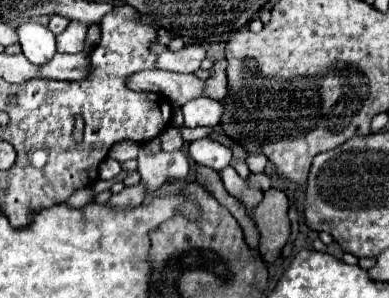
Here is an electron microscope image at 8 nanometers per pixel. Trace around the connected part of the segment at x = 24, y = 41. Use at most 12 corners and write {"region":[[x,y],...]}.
{"region":[[37,22],[19,26],[27,60],[45,64],[57,54],[55,34]]}

